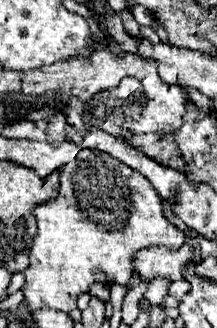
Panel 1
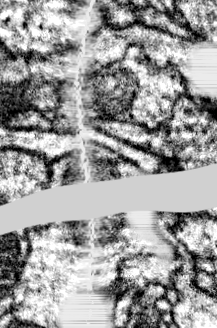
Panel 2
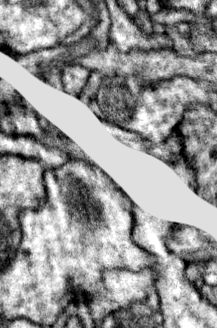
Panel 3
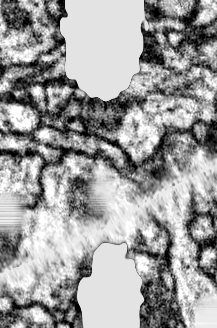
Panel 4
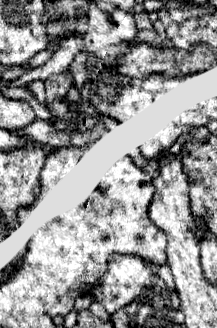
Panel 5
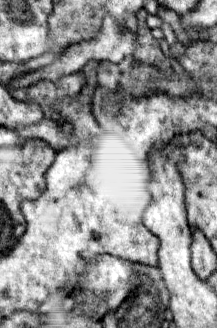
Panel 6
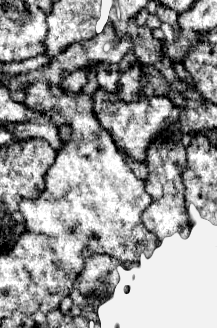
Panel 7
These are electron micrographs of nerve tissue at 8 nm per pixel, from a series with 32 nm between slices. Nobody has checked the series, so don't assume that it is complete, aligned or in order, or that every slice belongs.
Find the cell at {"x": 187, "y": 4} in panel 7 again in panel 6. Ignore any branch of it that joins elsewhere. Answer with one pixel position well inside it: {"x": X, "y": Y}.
{"x": 184, "y": 0}

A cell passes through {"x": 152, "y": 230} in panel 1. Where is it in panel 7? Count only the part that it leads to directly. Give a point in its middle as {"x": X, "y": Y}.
{"x": 93, "y": 204}

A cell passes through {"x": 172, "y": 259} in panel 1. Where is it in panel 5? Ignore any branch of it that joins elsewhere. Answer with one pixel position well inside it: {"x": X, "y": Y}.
{"x": 129, "y": 275}

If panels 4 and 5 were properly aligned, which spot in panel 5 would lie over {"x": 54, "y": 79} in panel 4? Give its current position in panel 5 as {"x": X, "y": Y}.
{"x": 52, "y": 74}

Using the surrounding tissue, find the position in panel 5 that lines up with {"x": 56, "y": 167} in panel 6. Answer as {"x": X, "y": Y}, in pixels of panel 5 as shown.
{"x": 48, "y": 168}

